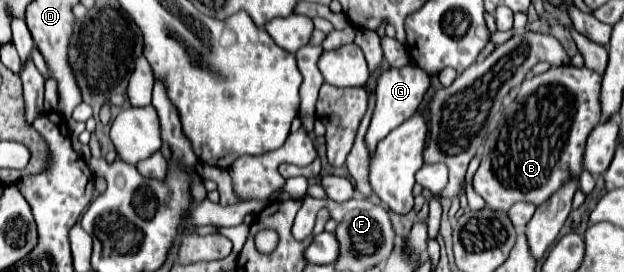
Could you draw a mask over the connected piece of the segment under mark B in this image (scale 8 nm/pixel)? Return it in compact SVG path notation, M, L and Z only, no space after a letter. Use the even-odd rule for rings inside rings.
M551 66L539 76L527 76L517 98L503 110L497 128L489 134L479 170L473 178L475 192L493 210L507 212L515 202L541 204L571 178L583 172L585 140L599 122L601 76L589 68Z

